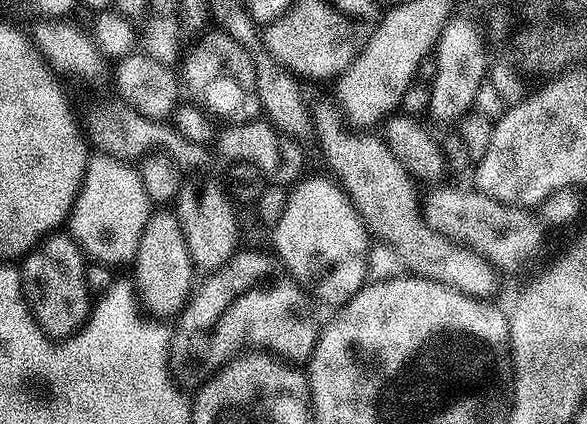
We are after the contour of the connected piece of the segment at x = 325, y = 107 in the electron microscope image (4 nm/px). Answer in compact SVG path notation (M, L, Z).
M332 98L329 99L321 99L314 106L312 104L311 131L314 136L317 134L321 155L333 170L332 178L355 205L370 236L382 235L393 246L394 253L405 262L406 272L445 283L474 299L488 300L492 296L489 294L497 287L498 272L473 251L454 245L424 223L419 212L419 195L413 192L415 180L389 152L384 138L351 125L341 107Z

